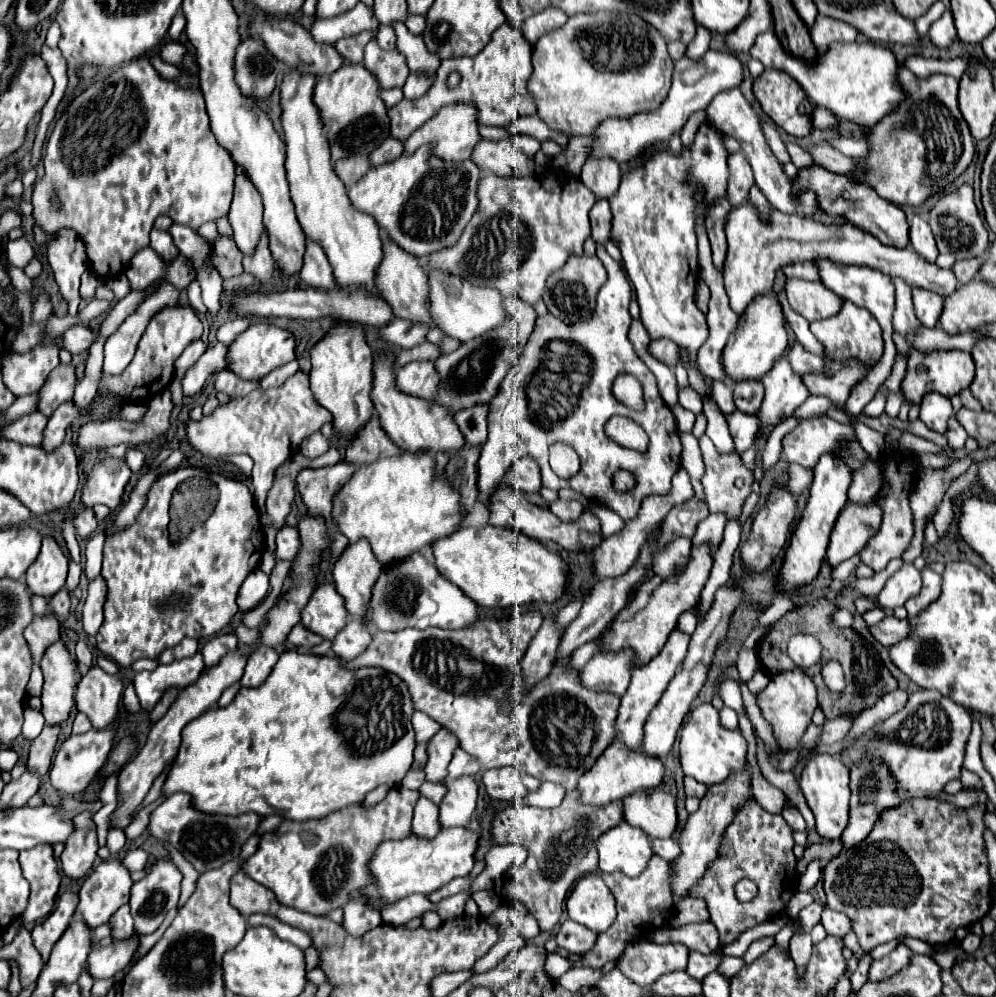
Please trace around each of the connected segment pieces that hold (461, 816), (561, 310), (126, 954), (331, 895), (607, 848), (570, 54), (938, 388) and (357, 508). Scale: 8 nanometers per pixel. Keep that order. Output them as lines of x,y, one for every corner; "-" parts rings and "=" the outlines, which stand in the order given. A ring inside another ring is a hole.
461,776
449,782
449,792
439,804
439,822
441,828
467,826
471,814
475,812
477,802
477,784
473,776
=
585,254
569,256
567,264
559,272
553,272
551,278
547,278
547,288
543,290
543,302
547,304
547,310
553,316
561,318
567,324
589,320
595,310
597,290
603,286
605,280
607,280
607,272
597,256
585,256
=
131,936
129,940
117,940
107,948
95,948
89,954
87,972
93,976
93,980
113,978
129,964
131,954
135,952
137,946
139,946
139,936
=
403,786
391,788
383,802
365,808
363,802
351,804
343,810
333,812
331,816
319,818
319,820
307,820
307,822
293,822
283,820
273,832
267,832
261,836
259,846
253,856
249,856
243,862
243,872
253,878
255,882
267,886
275,892
277,900
285,906
311,912
311,914
325,914
329,910
341,908
347,900
351,900
353,892
357,888
363,888
371,876
367,872
367,862
371,858
371,852
385,840
403,840
407,834
411,834
411,818
415,802
419,800
417,790
407,790
=
627,822
607,830
597,840
597,850
601,872
623,872
627,876
639,876
653,856
651,838
=
595,12
571,16
567,24
541,36
533,46
533,74
527,90
537,104
537,116
555,132
573,136
589,136
605,118
627,118
657,108
671,86
673,62
667,54
663,36
651,24
627,12
=
909,350
909,362
907,362
907,374
903,380
903,396
917,404
927,392
939,392
947,398
959,394
961,390
969,388
971,380
975,376
975,362
971,360
969,352
963,350
935,350
931,354
923,354
917,350
=
403,452
397,458
359,466
353,478
333,496
331,518
337,530
349,544
367,538
375,558
383,566
397,564
435,540
453,534
463,522
459,492
443,476
435,478
433,466
435,460
429,452
421,452
419,456

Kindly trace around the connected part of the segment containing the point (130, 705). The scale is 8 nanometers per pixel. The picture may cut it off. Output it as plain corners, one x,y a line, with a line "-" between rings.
129,684
129,686
125,688
125,692
123,692
123,704
125,704
127,712
131,712
131,714
135,714
135,712
141,710
139,700
137,700
137,694
135,694
135,690
133,690
131,684

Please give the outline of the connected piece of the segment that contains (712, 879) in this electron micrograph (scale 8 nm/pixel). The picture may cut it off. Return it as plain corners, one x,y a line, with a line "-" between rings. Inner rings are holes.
749,800
749,804
739,808
731,826
727,826
723,844
719,848
719,858
711,862
703,880
693,890
693,896
707,902
711,924
715,924
719,930
721,946
727,946
743,930
767,922
775,914
783,912
797,886
799,876
795,872
793,836
789,824
781,814
771,814
763,810
755,800
-
743,878
753,880
759,888
759,894
751,902
739,902
735,898
735,884

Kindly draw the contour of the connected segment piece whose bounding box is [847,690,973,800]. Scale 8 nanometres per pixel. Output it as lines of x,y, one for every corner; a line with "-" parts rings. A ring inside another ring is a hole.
917,690
909,696
907,706
891,718
865,732
847,750
847,766
859,760
859,752
871,758
883,758
893,772
899,792
907,798
933,798
949,780
961,778
965,744
971,734
971,714
951,698
935,690

